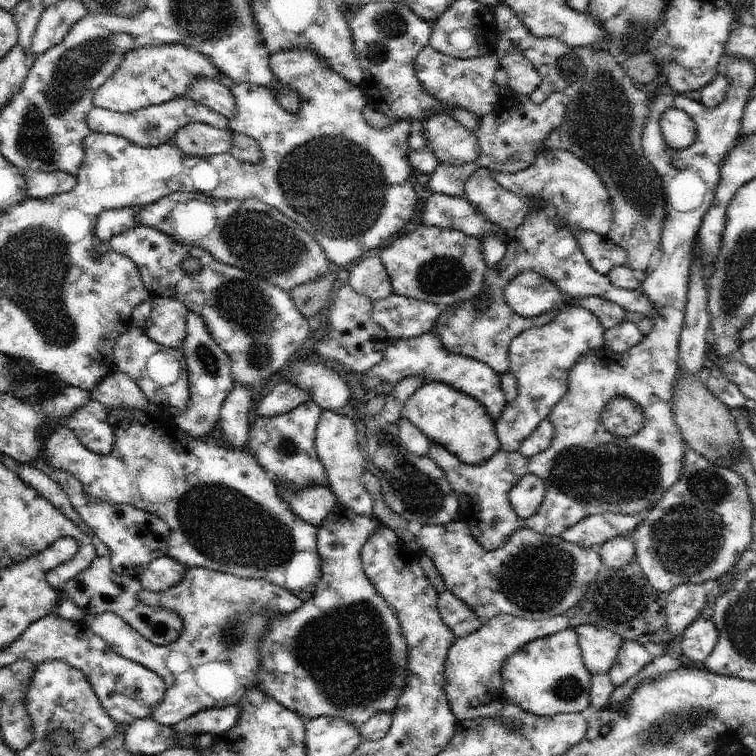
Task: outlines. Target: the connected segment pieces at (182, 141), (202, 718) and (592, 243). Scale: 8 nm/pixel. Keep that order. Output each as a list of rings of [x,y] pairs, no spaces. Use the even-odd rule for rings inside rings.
[[[191,123],[176,132],[172,142],[186,157],[209,158],[228,153],[233,146],[230,129],[218,129],[205,123]]]
[[[237,705],[225,708],[212,708],[202,710],[187,720],[177,723],[172,730],[178,739],[189,735],[202,735],[212,733],[216,736],[231,730],[240,719],[241,711]]]
[[[580,231],[577,234],[577,240],[590,266],[600,275],[608,275],[608,272],[613,267],[627,264],[625,251],[620,246],[613,244],[607,236],[594,233],[593,231]]]

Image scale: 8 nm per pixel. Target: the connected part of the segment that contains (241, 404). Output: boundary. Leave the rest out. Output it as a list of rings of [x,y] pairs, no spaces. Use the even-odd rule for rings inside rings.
[[[244,383],[234,384],[233,390],[226,396],[221,407],[220,433],[221,441],[231,443],[235,447],[231,449],[242,449],[244,444],[250,440],[248,423],[248,412],[257,399],[257,390],[248,387]]]

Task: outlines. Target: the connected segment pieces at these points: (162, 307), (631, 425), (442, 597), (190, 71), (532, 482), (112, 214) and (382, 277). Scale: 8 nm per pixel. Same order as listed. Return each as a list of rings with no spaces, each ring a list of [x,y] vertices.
[[[156,295],[150,298],[153,308],[143,327],[145,334],[157,344],[182,350],[190,310],[174,298]]]
[[[616,398],[607,405],[601,415],[606,430],[617,437],[630,437],[643,426],[643,411],[629,399]]]
[[[445,588],[438,596],[438,611],[442,621],[451,629],[456,639],[476,633],[483,623],[478,616],[452,592]]]
[[[183,45],[146,46],[125,55],[117,72],[93,94],[93,106],[118,113],[130,113],[153,105],[162,105],[182,97],[200,77],[219,82],[222,72],[202,54]]]
[[[526,474],[508,489],[507,498],[519,518],[528,519],[539,511],[546,488],[544,482],[534,474]]]
[[[138,206],[104,210],[96,220],[96,241],[108,241],[115,235],[135,228],[138,225],[137,215],[140,210]]]
[[[380,256],[366,258],[354,268],[350,268],[349,286],[357,293],[366,296],[372,303],[388,298],[393,287],[388,272]]]

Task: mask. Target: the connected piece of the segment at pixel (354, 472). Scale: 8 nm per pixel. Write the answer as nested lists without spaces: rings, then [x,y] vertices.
[[[325,411],[315,431],[315,450],[338,502],[358,514],[372,514],[374,500],[360,483],[367,463],[364,452],[358,446],[358,432],[353,420],[340,412]]]

